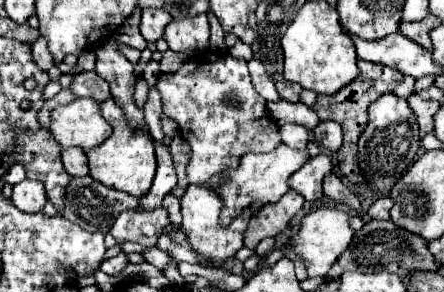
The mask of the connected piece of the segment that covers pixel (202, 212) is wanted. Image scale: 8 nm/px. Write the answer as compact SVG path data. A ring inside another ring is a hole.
M190 185L182 197L182 231L186 233L186 239L192 251L200 257L202 263L208 263L208 265L220 265L228 261L244 247L244 231L252 217L252 211L246 209L242 211L240 217L236 217L230 223L230 227L222 229L218 227L220 207L222 207L222 201L218 199L218 195L214 195L212 189L206 189L202 185Z

